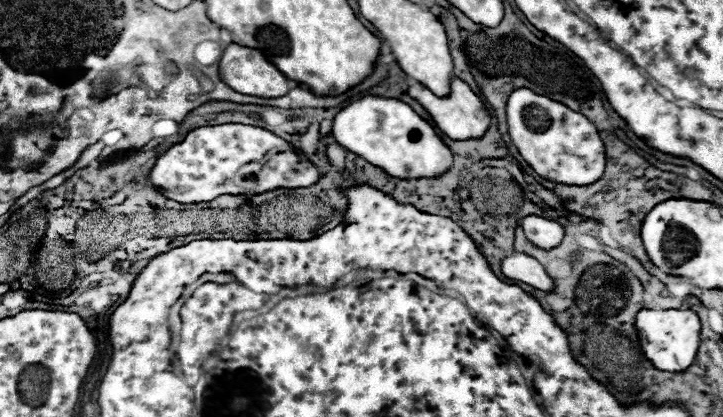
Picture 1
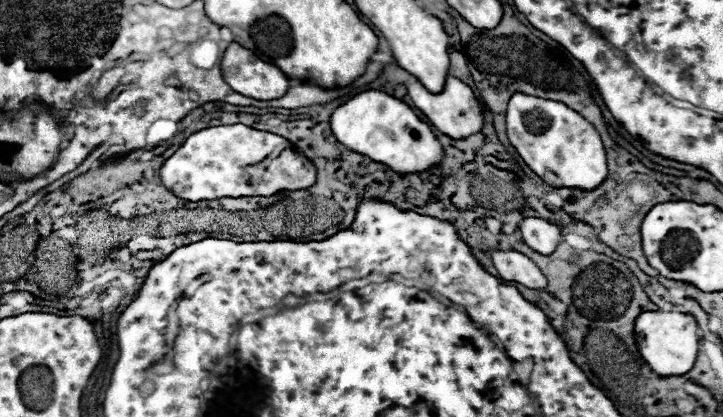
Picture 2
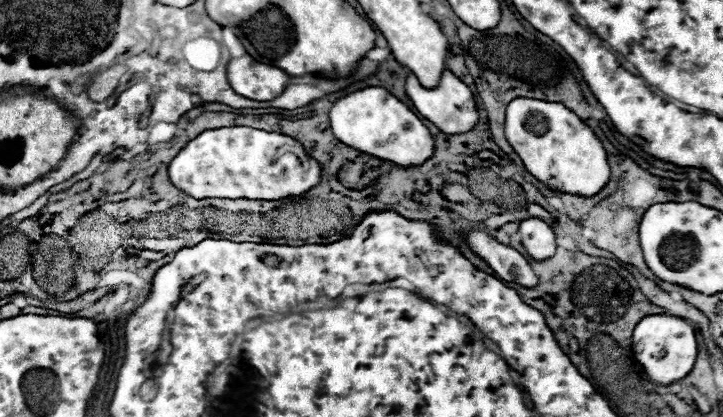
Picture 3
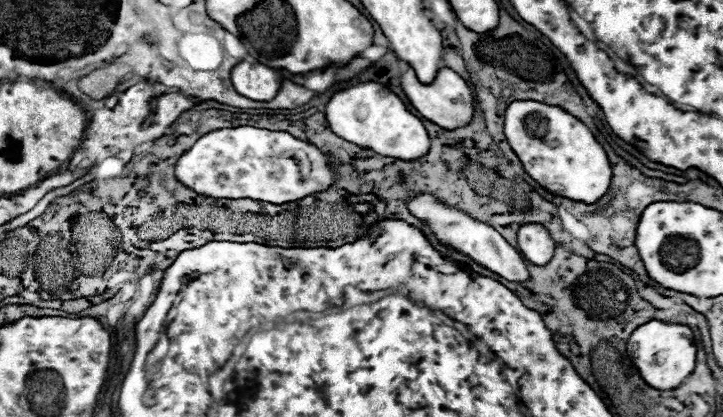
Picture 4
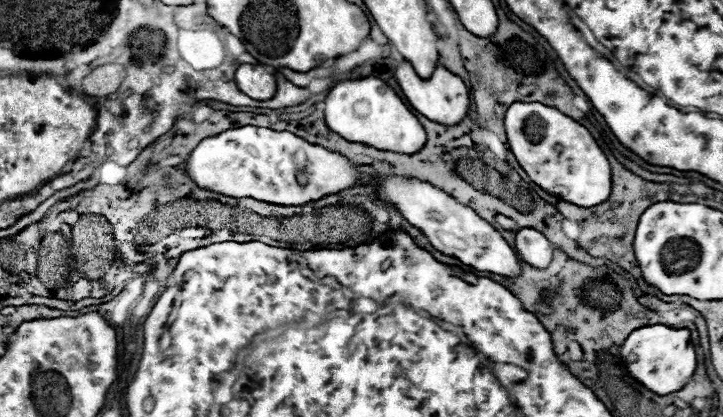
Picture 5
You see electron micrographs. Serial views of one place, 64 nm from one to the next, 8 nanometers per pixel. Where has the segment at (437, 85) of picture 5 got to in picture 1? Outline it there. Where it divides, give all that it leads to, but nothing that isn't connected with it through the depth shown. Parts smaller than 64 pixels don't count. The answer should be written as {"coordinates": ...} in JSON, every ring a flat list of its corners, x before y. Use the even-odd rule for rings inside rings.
{"coordinates":[[452,78,452,84,450,84,450,96,446,98,438,98,434,96,428,88,424,88,422,84,410,80,410,88,408,88,408,94,418,100,426,110,428,114,432,116,432,120,436,122,436,126,446,134,450,136,452,140,468,140,468,138,482,138,486,134,486,130,490,128,490,114,484,106,484,102,472,92,472,88,462,82,460,78]]}

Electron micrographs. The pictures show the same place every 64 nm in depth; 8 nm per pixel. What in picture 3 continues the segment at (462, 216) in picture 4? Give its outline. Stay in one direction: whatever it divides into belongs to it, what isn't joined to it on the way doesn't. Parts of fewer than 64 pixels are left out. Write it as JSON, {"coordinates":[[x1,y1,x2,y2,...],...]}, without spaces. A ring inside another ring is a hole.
{"coordinates":[[470,232,468,246,480,258,484,258,500,278,508,282,518,282,526,288,534,288,540,282,528,260,518,250,500,244,498,240,492,240,486,232]]}

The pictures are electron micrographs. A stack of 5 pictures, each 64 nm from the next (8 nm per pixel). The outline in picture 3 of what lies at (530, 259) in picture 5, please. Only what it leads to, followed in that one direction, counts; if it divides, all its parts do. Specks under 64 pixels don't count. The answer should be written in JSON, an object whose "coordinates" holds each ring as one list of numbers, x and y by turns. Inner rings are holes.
{"coordinates":[[540,218,522,220,520,228,518,228,518,234,520,234,522,246,536,260,546,260,556,252,556,234]]}

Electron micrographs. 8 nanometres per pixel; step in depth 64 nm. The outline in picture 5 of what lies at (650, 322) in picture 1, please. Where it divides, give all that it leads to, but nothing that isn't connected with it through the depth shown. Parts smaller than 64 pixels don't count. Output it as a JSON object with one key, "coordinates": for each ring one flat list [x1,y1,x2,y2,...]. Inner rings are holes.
{"coordinates":[[652,324,634,330,622,344,620,356,626,362,628,372,654,394,672,394,678,392,696,370,696,352,690,340,690,330,670,328,664,324]]}

